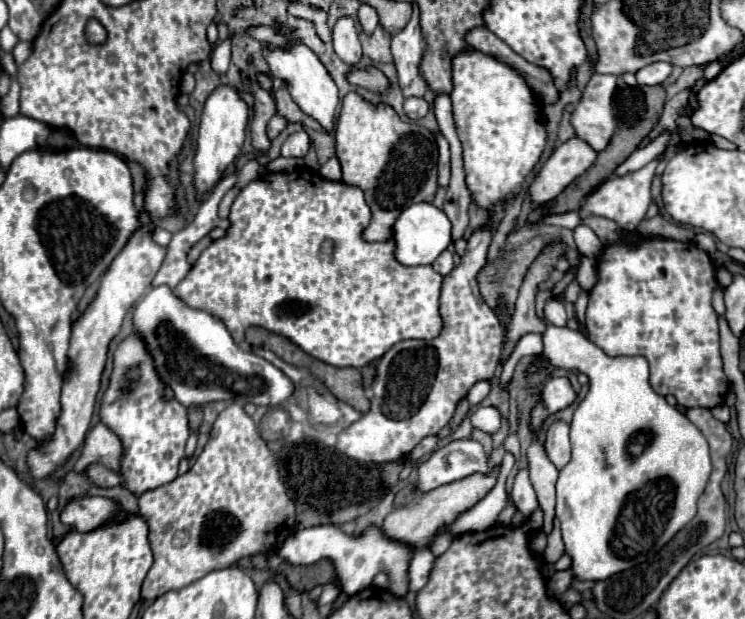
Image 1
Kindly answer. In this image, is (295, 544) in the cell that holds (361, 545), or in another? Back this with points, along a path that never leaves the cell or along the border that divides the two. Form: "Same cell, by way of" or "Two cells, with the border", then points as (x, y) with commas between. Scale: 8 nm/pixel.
Same cell, by way of (318, 537)

